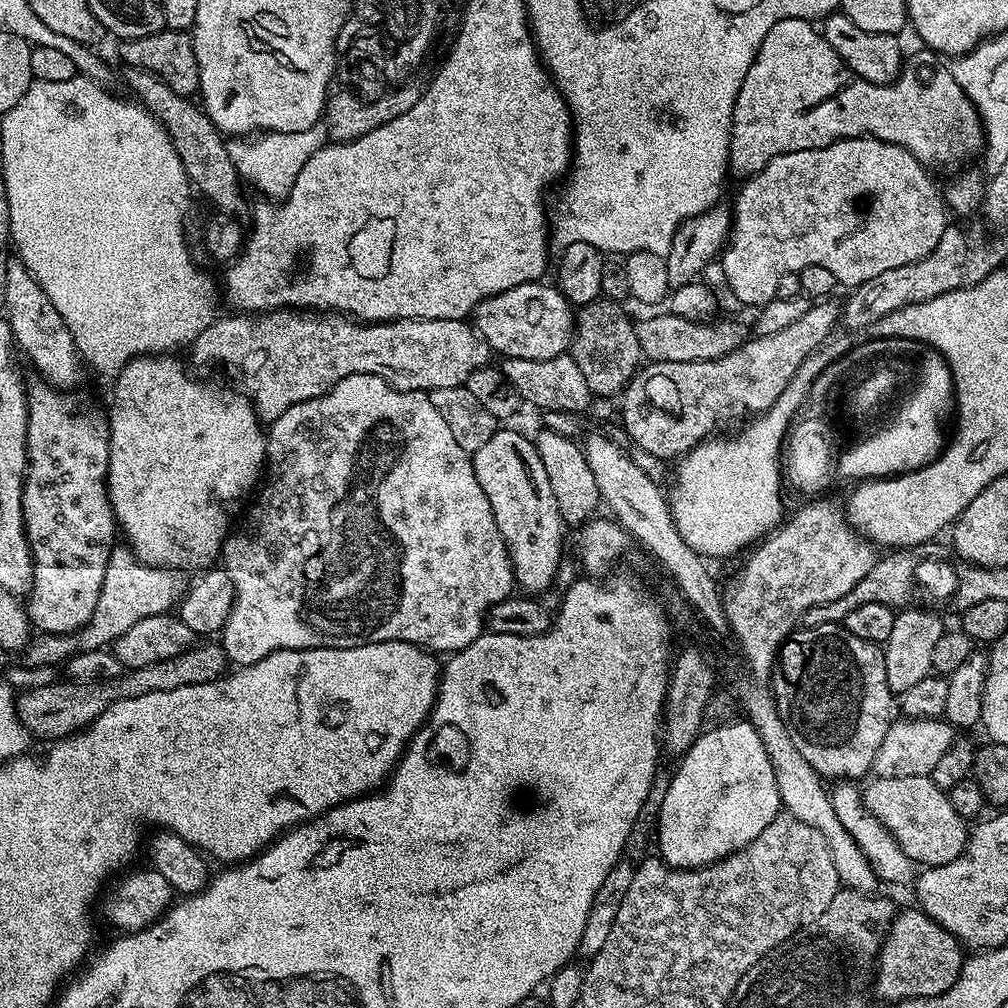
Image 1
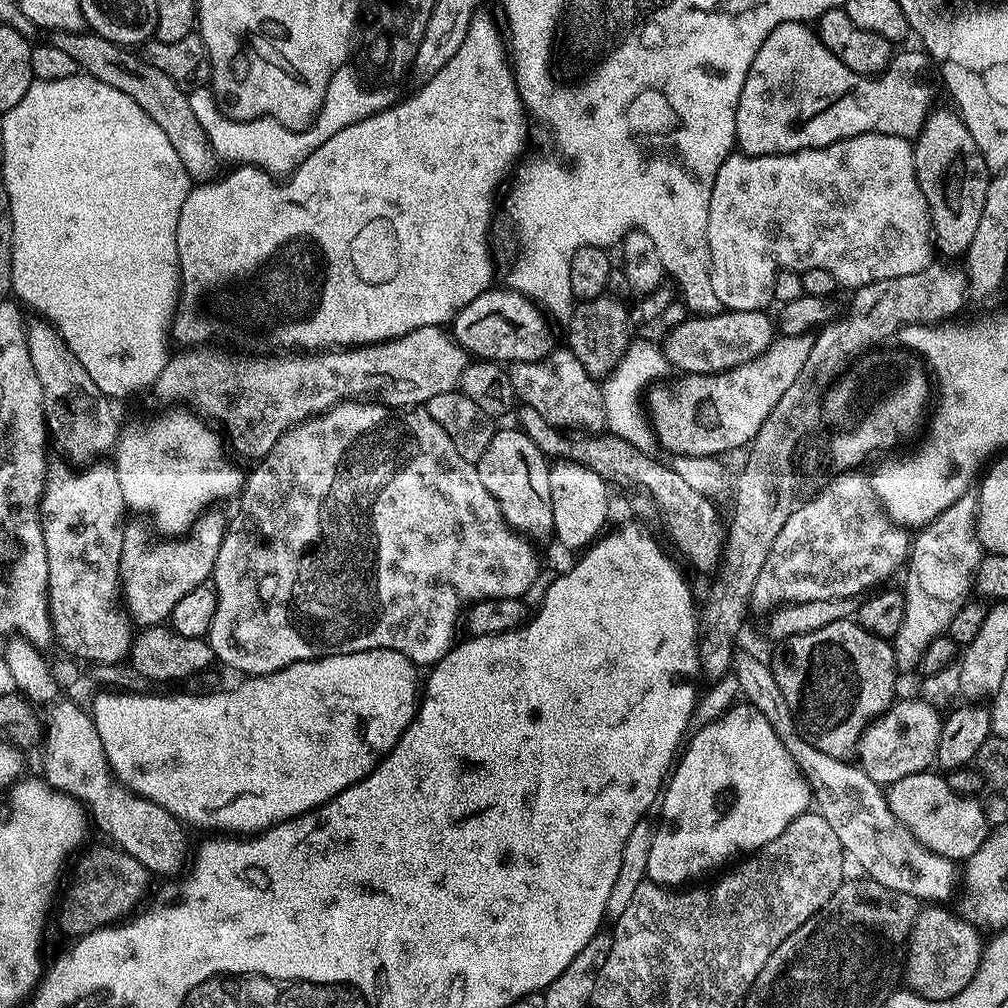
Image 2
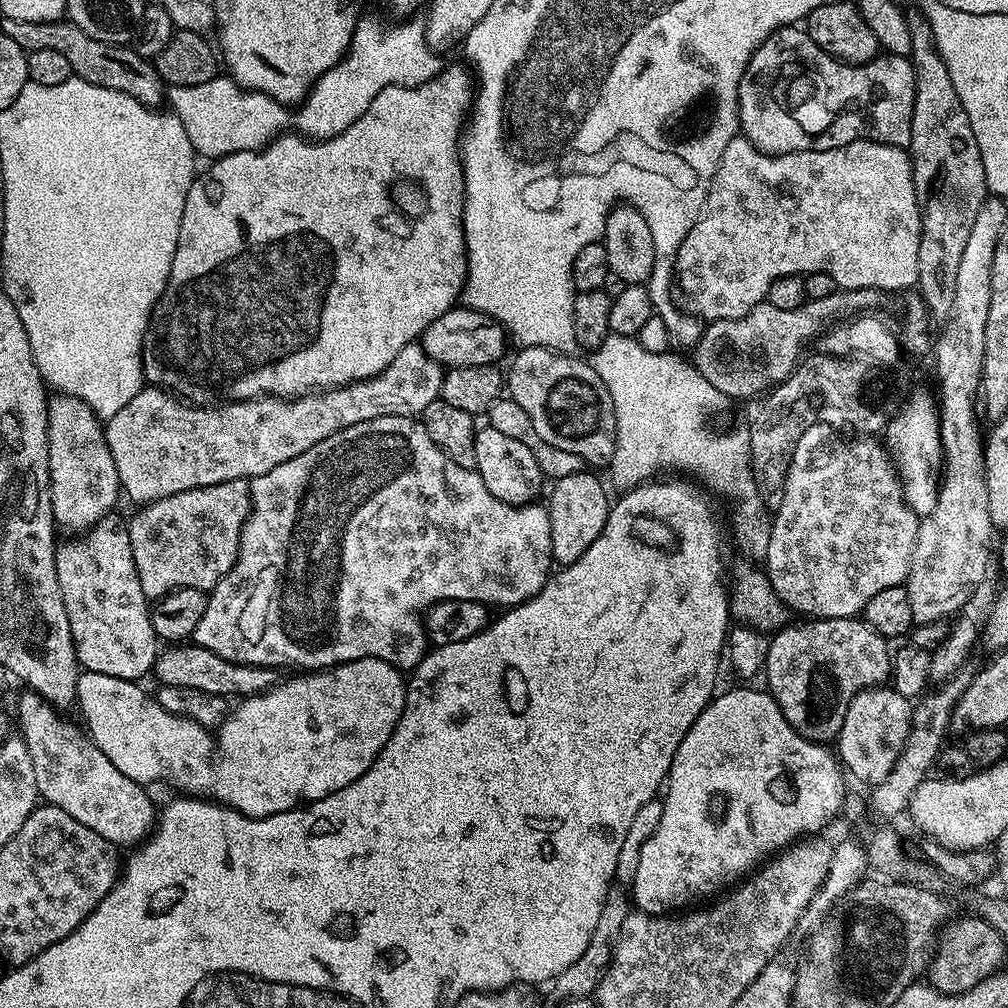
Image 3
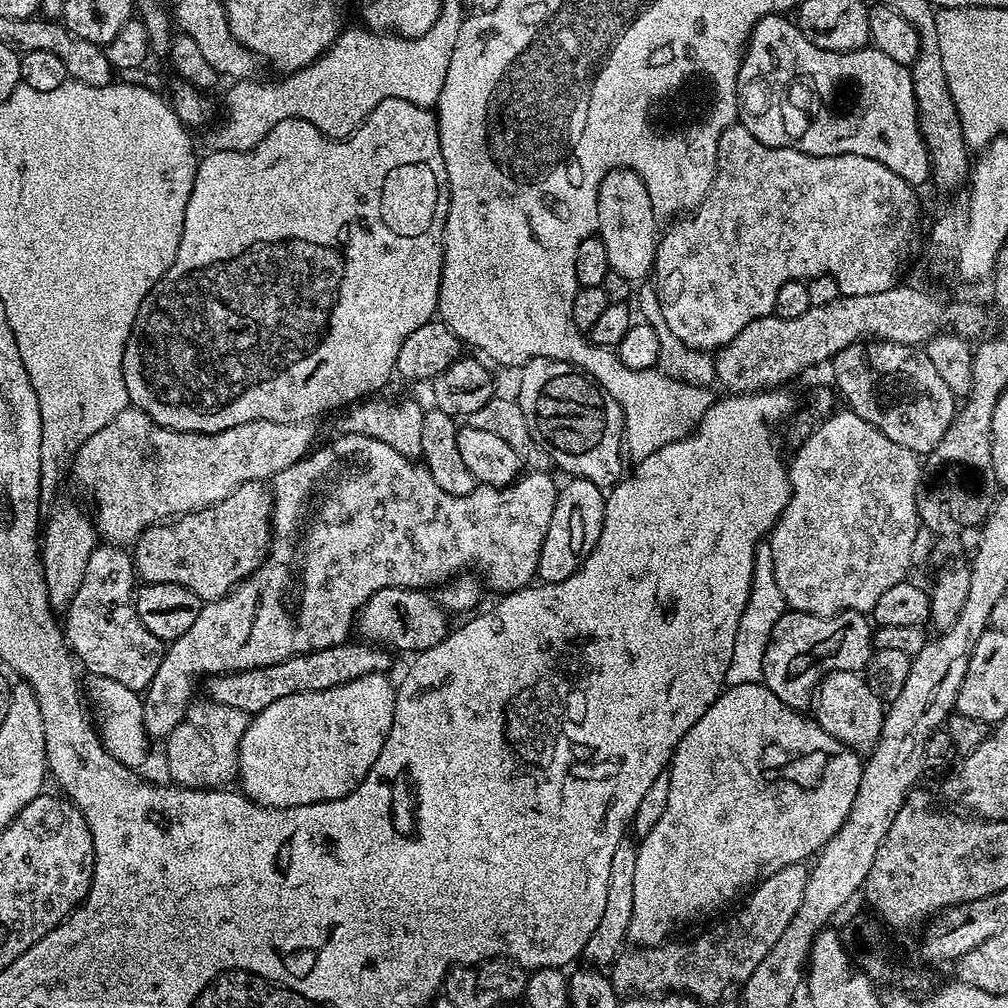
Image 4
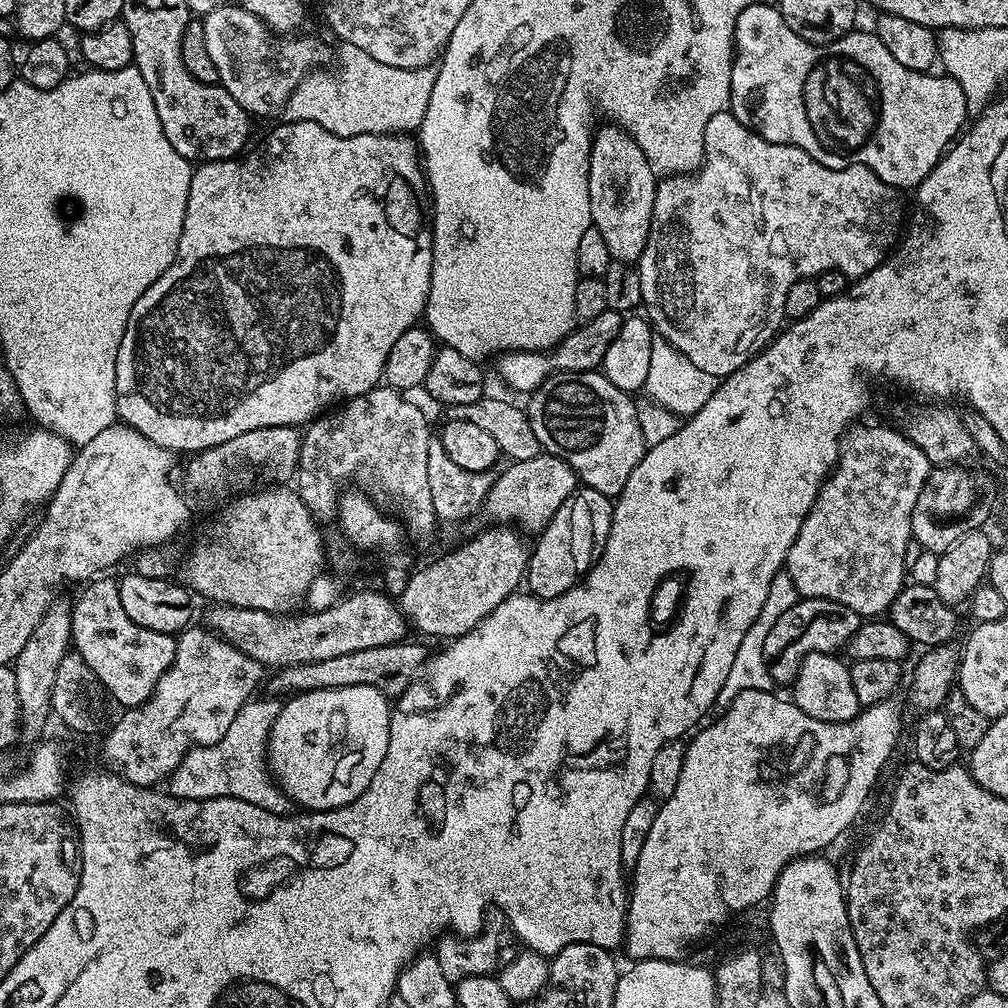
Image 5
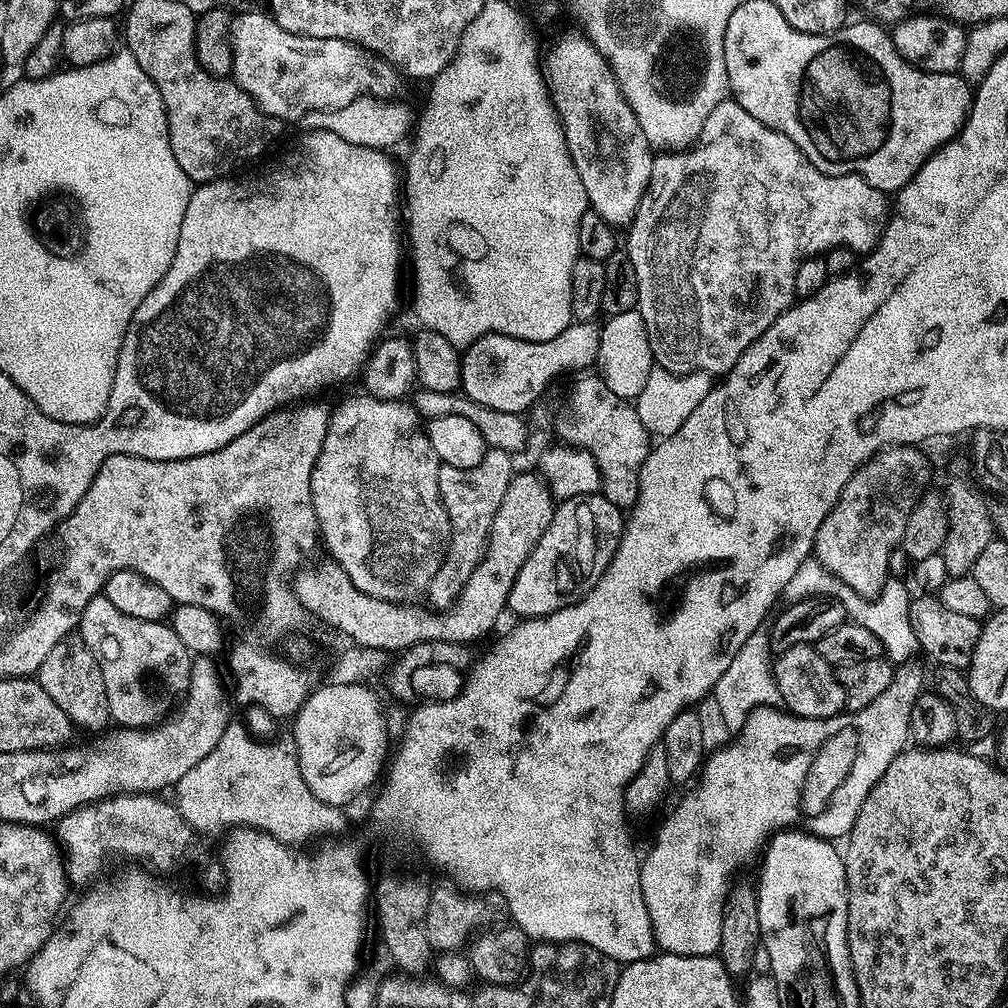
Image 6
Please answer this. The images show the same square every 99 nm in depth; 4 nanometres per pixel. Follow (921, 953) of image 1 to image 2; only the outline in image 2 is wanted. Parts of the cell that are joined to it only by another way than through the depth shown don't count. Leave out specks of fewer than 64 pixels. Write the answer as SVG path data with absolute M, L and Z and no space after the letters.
M944 906L921 907L912 927L906 984L911 991L927 1000L949 1000L962 994L980 969L980 959L984 953L986 940L980 937L981 929L975 923L967 924L962 917L946 909Z

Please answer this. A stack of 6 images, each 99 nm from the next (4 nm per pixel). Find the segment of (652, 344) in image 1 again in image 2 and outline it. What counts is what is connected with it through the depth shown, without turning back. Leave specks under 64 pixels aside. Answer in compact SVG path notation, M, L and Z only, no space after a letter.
M721 310L716 316L699 316L693 315L691 318L685 318L676 328L667 333L665 340L662 340L664 356L668 359L669 365L676 368L680 374L691 374L694 376L712 376L716 372L730 372L757 360L772 345L774 339L774 320L768 317L767 311L761 310L738 310L729 312Z

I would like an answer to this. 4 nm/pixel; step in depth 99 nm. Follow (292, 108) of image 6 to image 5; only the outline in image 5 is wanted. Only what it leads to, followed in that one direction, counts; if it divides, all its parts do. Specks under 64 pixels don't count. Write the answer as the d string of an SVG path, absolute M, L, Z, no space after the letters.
M225 2L218 10L203 13L206 50L218 70L219 85L246 110L249 117L272 116L287 104L290 94L313 69L325 67L328 48L316 36L273 32L264 21L239 3Z

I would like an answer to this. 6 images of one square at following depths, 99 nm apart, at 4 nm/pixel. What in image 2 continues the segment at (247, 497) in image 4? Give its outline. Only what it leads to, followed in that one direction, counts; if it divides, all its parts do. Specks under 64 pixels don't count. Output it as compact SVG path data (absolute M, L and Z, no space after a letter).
M204 510L193 521L190 531L181 540L155 540L152 532L144 524L125 523L122 534L122 562L120 563L120 579L122 592L126 597L126 610L133 621L140 626L160 626L171 617L174 606L178 606L181 598L186 598L190 590L208 584L212 571L218 562L218 550L222 550L224 533L228 531L229 517L220 512Z

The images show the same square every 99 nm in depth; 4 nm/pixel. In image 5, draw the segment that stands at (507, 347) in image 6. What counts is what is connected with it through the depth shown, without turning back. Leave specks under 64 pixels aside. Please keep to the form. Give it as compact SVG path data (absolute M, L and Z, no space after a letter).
M606 310L598 314L597 318L592 318L590 322L584 323L572 329L568 336L559 341L552 349L542 352L538 351L516 351L503 353L498 359L498 372L501 378L512 388L530 394L548 376L555 372L590 372L599 369L603 365L604 356L608 346L616 338L623 322L623 315L616 311Z

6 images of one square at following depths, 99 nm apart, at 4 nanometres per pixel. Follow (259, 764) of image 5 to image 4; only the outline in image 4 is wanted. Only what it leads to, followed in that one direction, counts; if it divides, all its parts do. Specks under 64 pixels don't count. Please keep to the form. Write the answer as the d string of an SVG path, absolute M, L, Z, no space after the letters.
M196 703L187 705L179 726L167 737L167 779L182 788L224 788L237 779L240 771L240 743L250 716L242 710L234 710L234 706Z

